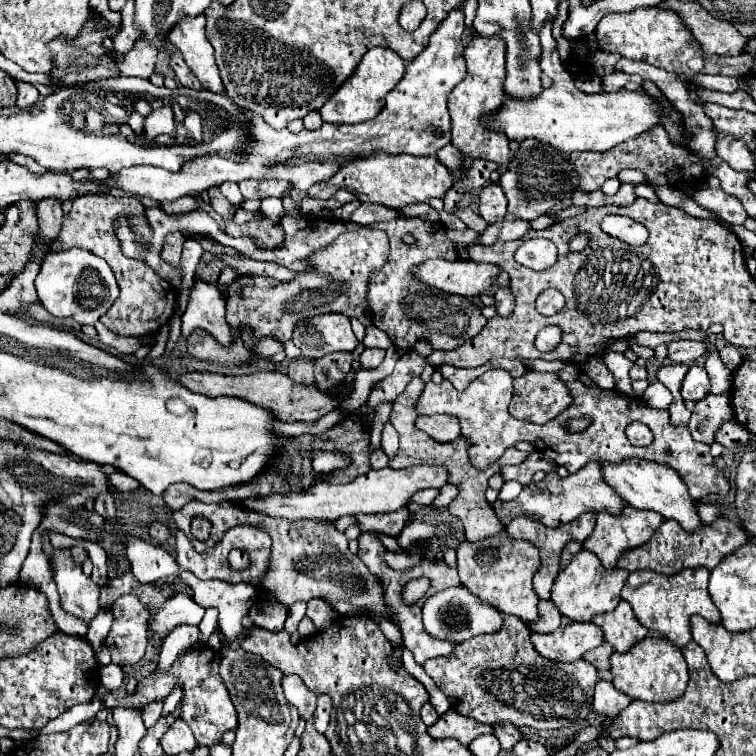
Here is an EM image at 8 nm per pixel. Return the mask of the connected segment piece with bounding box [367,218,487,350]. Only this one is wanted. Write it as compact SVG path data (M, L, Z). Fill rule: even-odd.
M407 218L395 222L373 224L387 232L391 242L391 254L385 266L369 276L367 302L371 306L371 324L383 330L391 344L401 350L413 350L419 340L427 340L437 350L453 350L461 346L467 338L473 338L481 332L487 318L479 312L481 308L459 294L443 294L443 290L431 290L431 286L423 286L413 276L413 270L431 258L457 260L457 249L445 236L445 228L441 224L431 224L423 218ZM413 232L415 244L405 244L403 236Z

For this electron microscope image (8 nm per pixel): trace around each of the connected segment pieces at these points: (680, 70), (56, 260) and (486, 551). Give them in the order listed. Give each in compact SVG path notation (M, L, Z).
M639 8L625 14L607 14L595 30L599 50L603 52L619 52L623 58L635 60L635 62L647 62L651 66L675 72L683 78L695 76L695 74L725 74L725 76L743 76L751 70L751 56L715 56L715 54L703 54L699 44L693 40L691 32L681 26L681 18L671 10L659 10L659 8Z
M83 248L49 252L35 278L35 288L47 312L59 318L73 318L79 324L95 324L119 296L119 286L111 266Z
M505 532L481 542L463 540L457 548L457 562L459 578L471 594L483 598L483 602L491 602L491 606L495 606L499 612L513 614L525 622L535 622L539 618L539 596L535 594L531 580L541 562L539 550L531 542L511 540Z

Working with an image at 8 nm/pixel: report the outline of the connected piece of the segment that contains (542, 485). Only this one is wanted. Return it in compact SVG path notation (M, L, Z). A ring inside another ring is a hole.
M591 462L591 464L583 466L583 470L579 470L575 474L569 474L567 478L561 478L559 474L551 472L551 474L545 476L545 480L541 480L537 484L523 486L521 494L515 500L511 500L511 502L497 500L493 504L497 516L503 524L509 524L517 516L533 516L535 520L539 520L541 524L551 526L551 528L567 524L571 520L579 518L587 510L595 510L595 512L609 510L611 514L619 514L619 510L623 506L625 506L623 498L603 480L601 466L597 462Z

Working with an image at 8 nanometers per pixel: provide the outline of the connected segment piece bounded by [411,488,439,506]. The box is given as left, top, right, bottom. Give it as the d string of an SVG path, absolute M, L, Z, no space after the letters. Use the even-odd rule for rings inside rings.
M429 488L429 490L421 490L419 494L415 494L413 496L413 500L411 502L417 502L417 504L431 504L431 502L435 502L435 498L437 498L437 494L439 494L439 490L433 490L433 488Z

